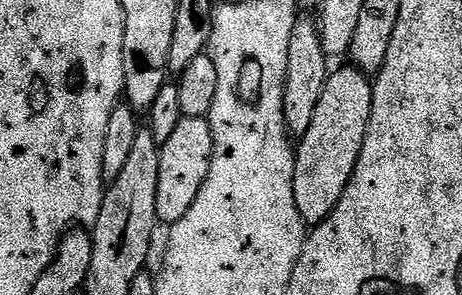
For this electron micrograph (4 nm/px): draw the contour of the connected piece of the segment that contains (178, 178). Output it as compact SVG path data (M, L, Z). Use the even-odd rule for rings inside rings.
M183 116L180 126L169 136L168 142L160 145L160 182L156 186L156 214L163 225L169 226L180 222L188 210L192 210L192 202L196 202L196 194L200 194L200 186L204 186L204 178L208 178L208 166L212 166L212 130L206 118Z

